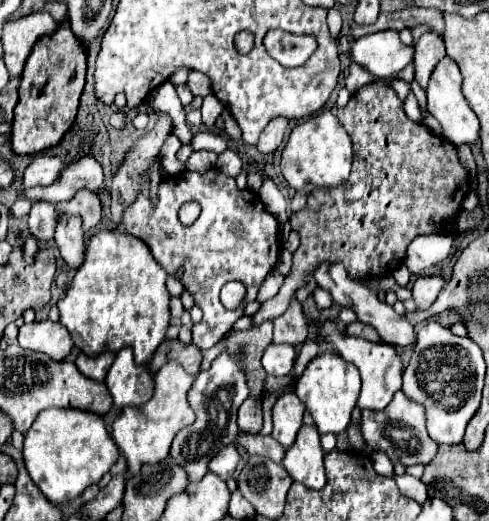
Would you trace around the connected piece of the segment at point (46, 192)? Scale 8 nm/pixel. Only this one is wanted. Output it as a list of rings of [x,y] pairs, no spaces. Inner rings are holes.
[[[80,158],[78,162],[64,166],[62,174],[56,178],[56,182],[52,182],[50,186],[38,186],[38,188],[26,188],[22,190],[22,198],[30,200],[30,202],[66,202],[72,198],[72,194],[80,188],[88,188],[92,192],[96,192],[102,186],[102,166],[92,158]]]

